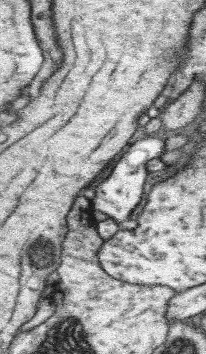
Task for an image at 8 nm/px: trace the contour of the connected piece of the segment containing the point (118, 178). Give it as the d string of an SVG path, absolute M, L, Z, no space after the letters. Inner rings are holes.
M137 136L138 141L135 141L130 147L123 152L122 156L118 158L116 164L112 166L110 174L102 180L97 186L94 186L94 196L89 200L91 209L98 210L102 214L113 218L117 224L124 222L128 219L128 215L136 204L140 202L140 196L142 196L142 186L144 181L148 179L149 173L146 171L146 162L156 158L162 150L164 139L158 139L158 136L149 137Z

